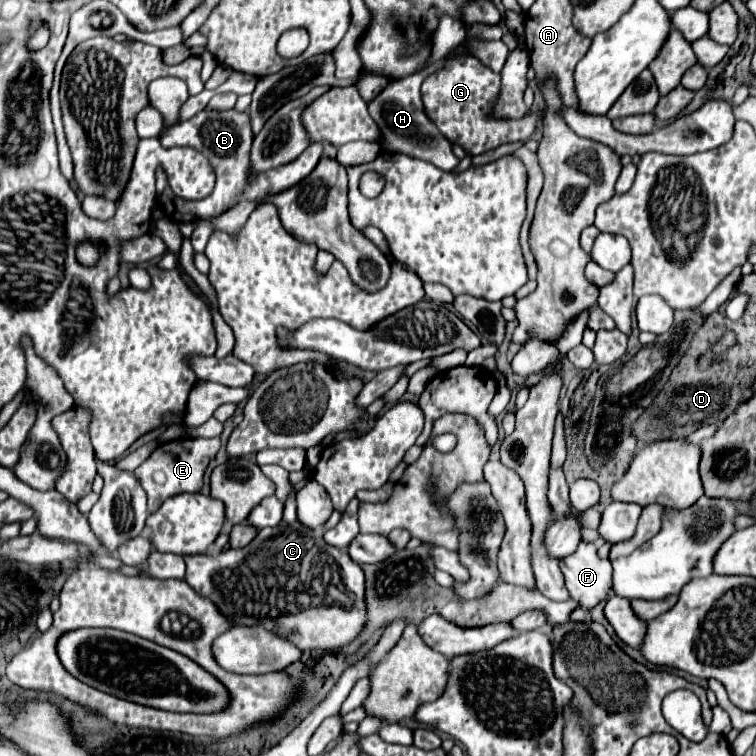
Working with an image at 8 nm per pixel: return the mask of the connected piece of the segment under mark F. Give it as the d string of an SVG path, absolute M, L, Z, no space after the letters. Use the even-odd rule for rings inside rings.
M580 542L576 552L564 556L560 560L560 570L564 574L566 588L570 598L578 600L584 608L594 608L600 600L612 596L612 566L610 560L600 560L596 554L596 546L592 542Z

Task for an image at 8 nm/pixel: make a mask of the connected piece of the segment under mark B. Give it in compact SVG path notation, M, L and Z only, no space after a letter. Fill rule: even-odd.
M202 110L194 118L180 122L174 128L168 128L160 136L160 144L162 146L194 146L196 150L200 150L210 160L210 164L216 170L216 188L208 198L196 200L196 202L174 198L174 210L176 212L172 212L170 218L174 218L176 222L194 222L196 218L218 216L218 214L236 206L242 200L262 200L264 196L268 196L268 192L272 192L272 194L282 192L286 188L298 184L302 178L306 178L314 170L318 160L322 158L322 144L312 144L312 146L306 148L306 152L302 152L290 164L278 166L272 172L264 172L264 174L260 174L258 180L248 184L250 146L252 146L250 118L248 118L248 114L242 114L242 112L236 112L236 110L228 110L228 112Z

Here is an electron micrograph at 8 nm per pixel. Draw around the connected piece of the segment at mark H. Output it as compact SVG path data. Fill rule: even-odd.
M444 60L432 64L430 68L426 68L422 72L416 72L414 76L392 80L386 86L386 90L376 100L372 100L368 104L368 110L370 110L370 116L374 118L374 122L380 128L380 134L382 134L380 136L380 146L384 150L406 154L406 156L430 162L430 164L434 164L440 170L450 172L458 164L458 158L452 152L452 142L426 116L426 110L424 110L424 104L422 104L422 96L420 96L420 84L422 84L422 80L428 74L432 74L434 70L442 68L442 64L444 64Z

